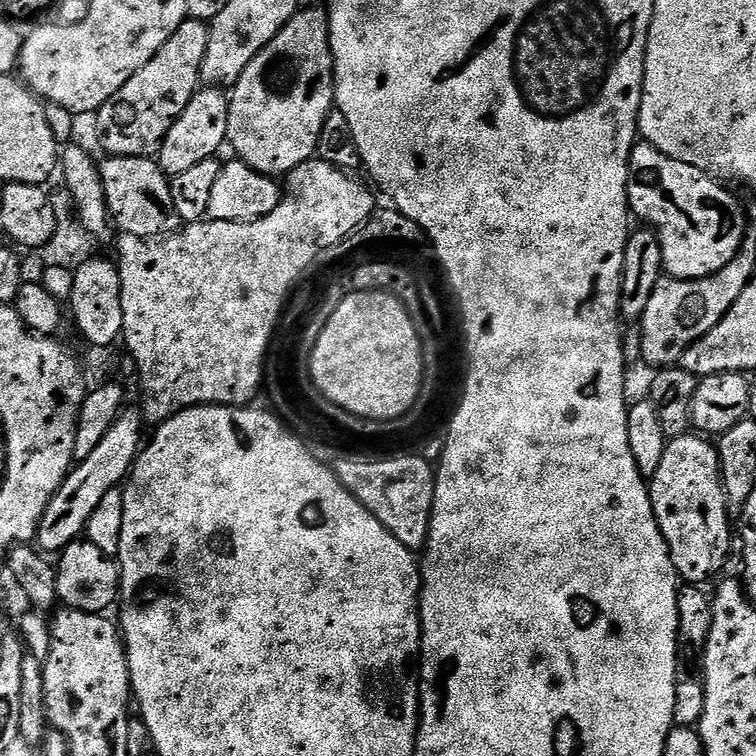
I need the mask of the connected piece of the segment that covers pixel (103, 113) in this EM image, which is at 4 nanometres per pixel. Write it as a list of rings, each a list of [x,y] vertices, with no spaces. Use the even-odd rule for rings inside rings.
[[[191,18],[184,21],[178,30],[164,43],[162,50],[101,106],[95,113],[96,128],[100,131],[100,144],[108,156],[155,157],[162,142],[174,126],[174,122],[186,110],[190,98],[201,87],[200,71],[206,58],[209,25]]]

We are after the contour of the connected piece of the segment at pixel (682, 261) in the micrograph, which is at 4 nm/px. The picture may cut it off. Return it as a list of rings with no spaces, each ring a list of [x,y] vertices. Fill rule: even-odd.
[[[637,142],[632,147],[628,163],[628,206],[641,225],[656,233],[662,246],[664,272],[674,280],[701,280],[718,274],[744,245],[744,208],[723,188],[715,175],[703,172],[698,166],[678,162],[647,142]]]

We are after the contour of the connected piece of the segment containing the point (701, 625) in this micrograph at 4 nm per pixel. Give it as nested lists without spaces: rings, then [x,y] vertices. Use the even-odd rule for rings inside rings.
[[[684,586],[678,594],[678,663],[676,665],[676,689],[674,690],[674,721],[681,728],[699,725],[702,710],[706,706],[704,689],[704,644],[708,641],[712,625],[712,601],[709,593],[700,586]]]

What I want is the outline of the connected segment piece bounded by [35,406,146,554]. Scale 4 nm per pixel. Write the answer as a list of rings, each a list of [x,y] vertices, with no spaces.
[[[125,407],[120,417],[106,432],[106,438],[102,438],[102,442],[94,446],[94,451],[73,467],[68,477],[64,479],[64,485],[56,491],[54,498],[48,503],[35,538],[41,553],[59,554],[66,546],[81,539],[85,535],[90,516],[94,514],[94,510],[98,510],[102,498],[106,498],[110,490],[120,488],[127,481],[133,466],[136,465],[136,457],[142,451],[142,441],[145,439],[143,428],[146,428],[143,415],[133,408]]]

